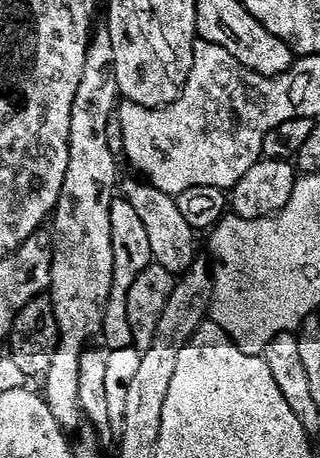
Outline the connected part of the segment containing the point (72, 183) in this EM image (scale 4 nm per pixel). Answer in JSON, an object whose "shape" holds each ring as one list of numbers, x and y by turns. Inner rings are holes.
{"shape":[[101,27,101,30,94,32,91,37,91,44,87,51,87,63,83,67,83,79,79,79,79,91,75,91,75,107,71,107,71,139,69,140,69,170,67,171,67,179,63,183,63,191,61,192,61,198,57,204,55,210,55,218,51,223,51,232,53,235,53,270,51,271,51,279,53,284,51,286,51,296,55,303,55,319,59,319,59,331,61,332,61,338,59,339,59,347,55,351,55,359,53,360,53,366,49,368,49,372,45,374,43,378,43,396,48,401,51,411,55,415,55,419,61,425,62,429,66,431,72,431,77,429,83,423,83,410,81,408,81,399,79,395,79,369,81,367,81,356,86,351,89,341,93,336,102,332,105,324,105,308,109,302,109,296,111,295,111,287,113,286,113,244,111,243,111,203,115,200,116,191,119,189,119,181,117,185,117,163,119,163,119,157,111,153,109,147,107,147,106,128,107,123,111,122,113,116,119,109,119,98,121,92,117,86,117,80,115,79,115,51,111,51,111,35,108,28]]}

